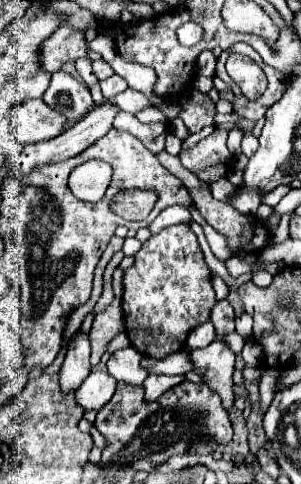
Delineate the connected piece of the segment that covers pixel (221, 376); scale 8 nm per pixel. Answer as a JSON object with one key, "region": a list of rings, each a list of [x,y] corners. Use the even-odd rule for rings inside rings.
{"region":[[[213,340],[207,348],[201,350],[189,350],[185,348],[195,364],[195,372],[203,374],[207,378],[207,384],[221,396],[223,408],[233,410],[233,366],[235,366],[235,354],[223,340]]]}

